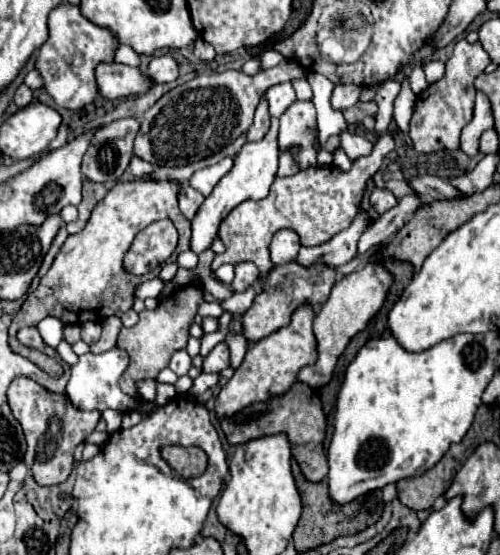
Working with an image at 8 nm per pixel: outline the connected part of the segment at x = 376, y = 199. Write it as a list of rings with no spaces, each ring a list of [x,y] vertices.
[[[374,188],[370,194],[370,204],[374,206],[374,210],[378,214],[384,214],[386,210],[390,210],[396,204],[396,196],[392,192],[388,192],[386,188]]]

